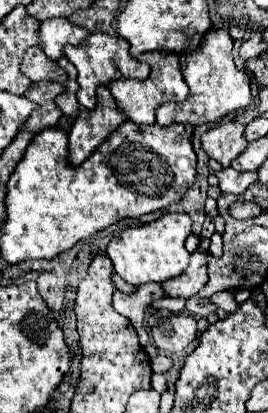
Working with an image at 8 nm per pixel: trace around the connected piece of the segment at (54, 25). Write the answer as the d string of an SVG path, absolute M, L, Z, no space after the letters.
M53 17L53 19L41 21L39 35L41 35L39 45L45 49L45 55L51 59L59 59L63 55L65 45L79 45L91 33L85 27L73 25L69 19Z

